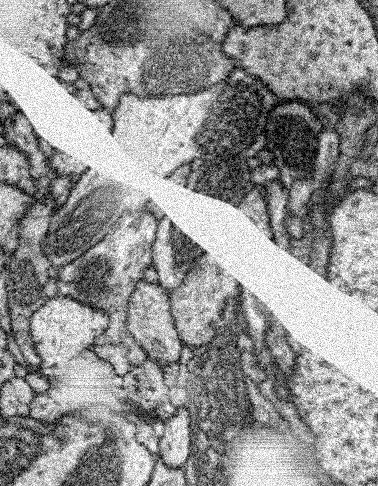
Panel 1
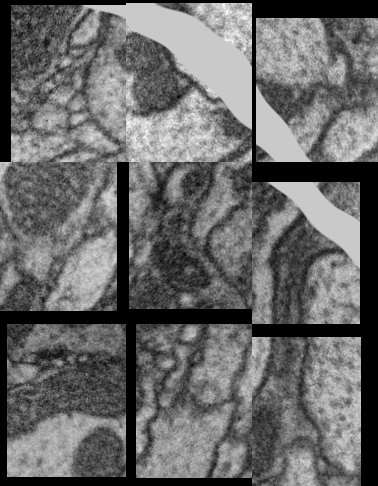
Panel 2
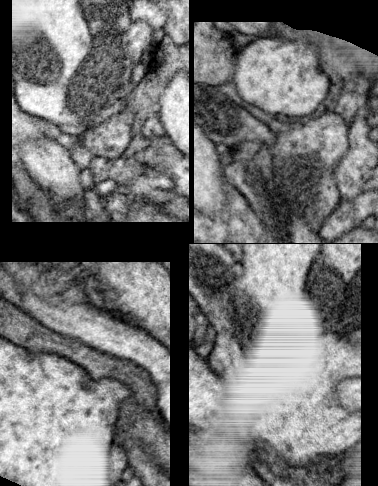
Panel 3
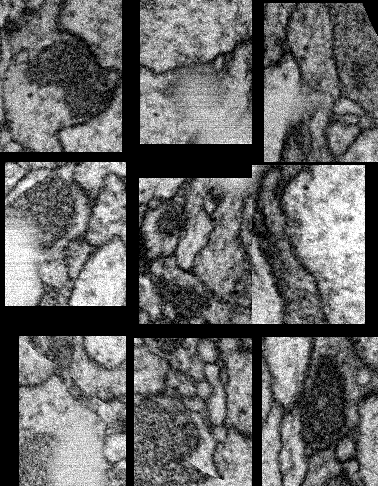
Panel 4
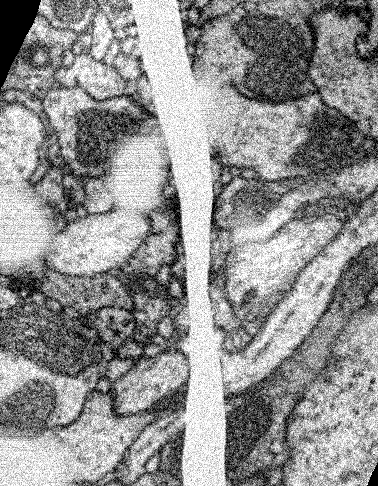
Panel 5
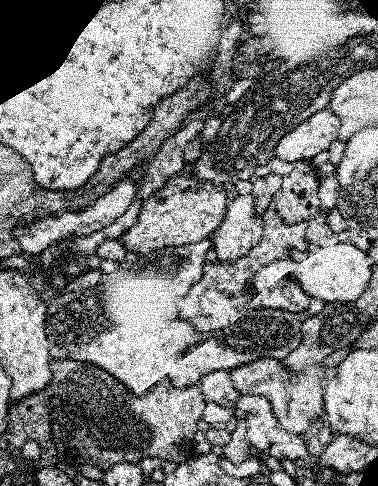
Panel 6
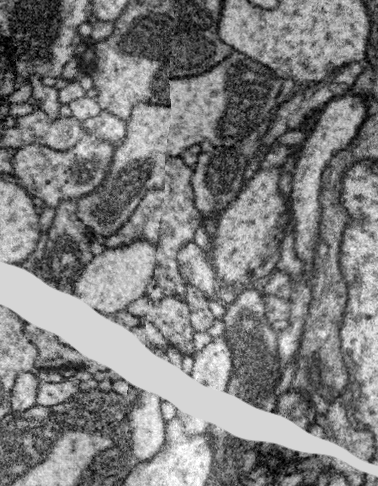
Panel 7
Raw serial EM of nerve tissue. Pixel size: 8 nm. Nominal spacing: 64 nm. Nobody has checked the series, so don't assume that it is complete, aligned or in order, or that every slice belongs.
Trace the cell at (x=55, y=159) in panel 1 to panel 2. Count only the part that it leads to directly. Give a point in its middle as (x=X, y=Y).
(x=91, y=134)

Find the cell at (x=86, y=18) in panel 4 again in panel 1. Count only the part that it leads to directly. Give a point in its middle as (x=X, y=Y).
(x=325, y=43)

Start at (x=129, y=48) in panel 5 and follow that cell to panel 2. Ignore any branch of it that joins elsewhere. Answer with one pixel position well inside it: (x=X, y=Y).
(x=63, y=94)

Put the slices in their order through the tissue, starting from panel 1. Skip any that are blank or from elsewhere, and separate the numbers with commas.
1, 6, 7, 3, 5, 4, 2

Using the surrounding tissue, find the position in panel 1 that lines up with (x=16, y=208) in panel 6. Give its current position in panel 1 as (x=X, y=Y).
(x=364, y=158)

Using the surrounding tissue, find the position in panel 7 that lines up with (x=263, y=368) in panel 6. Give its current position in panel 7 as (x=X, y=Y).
(x=87, y=175)

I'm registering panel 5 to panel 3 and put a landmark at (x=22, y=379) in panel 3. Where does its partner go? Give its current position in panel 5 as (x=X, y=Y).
(x=355, y=376)

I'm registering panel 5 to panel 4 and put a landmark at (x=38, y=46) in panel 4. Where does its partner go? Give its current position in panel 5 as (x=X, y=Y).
(x=268, y=12)

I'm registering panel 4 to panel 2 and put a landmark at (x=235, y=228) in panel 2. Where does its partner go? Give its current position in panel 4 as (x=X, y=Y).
(x=214, y=250)

